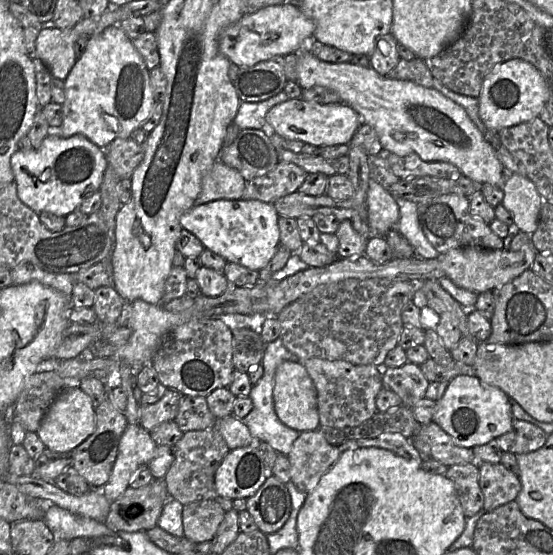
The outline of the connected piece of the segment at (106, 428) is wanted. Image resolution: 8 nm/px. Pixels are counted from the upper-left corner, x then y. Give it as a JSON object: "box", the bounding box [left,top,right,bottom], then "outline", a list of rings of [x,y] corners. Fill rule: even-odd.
{"box":[71,393,129,489],"outline":[[[108,393],[95,407],[96,427],[94,432],[71,451],[72,467],[76,469],[92,489],[101,489],[108,481],[117,458],[121,436],[129,425],[123,412],[111,404]]]}

